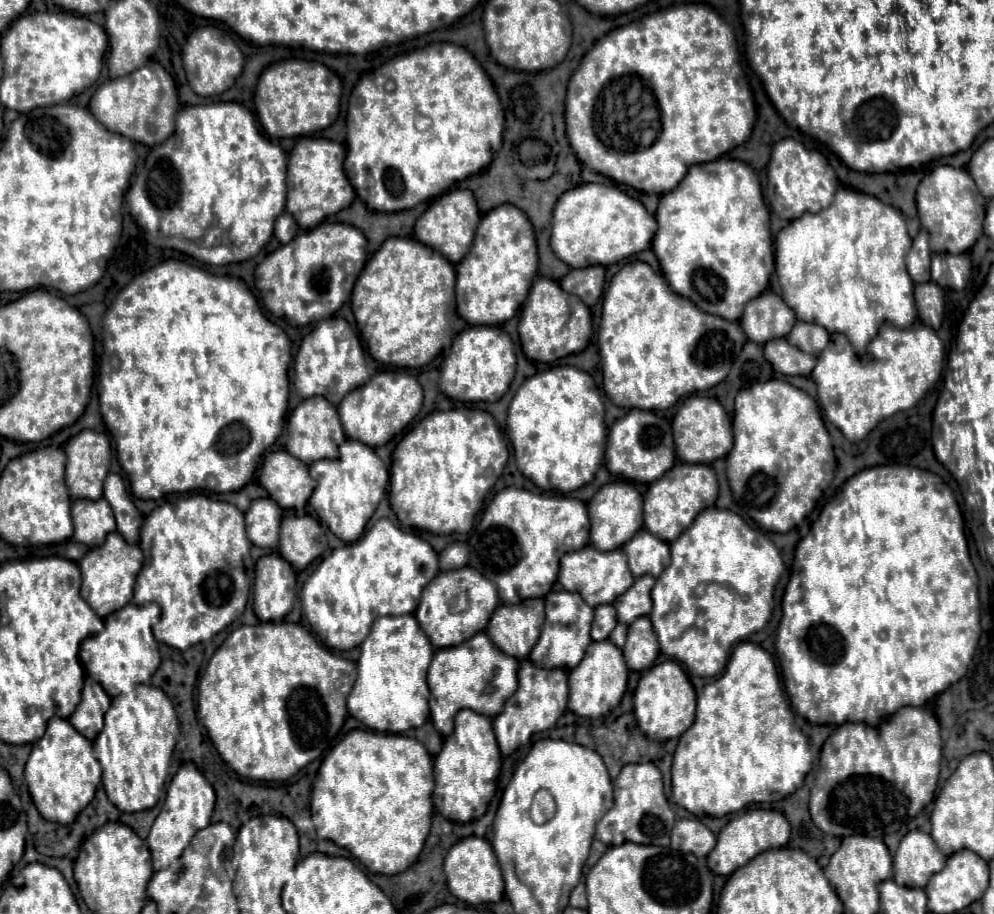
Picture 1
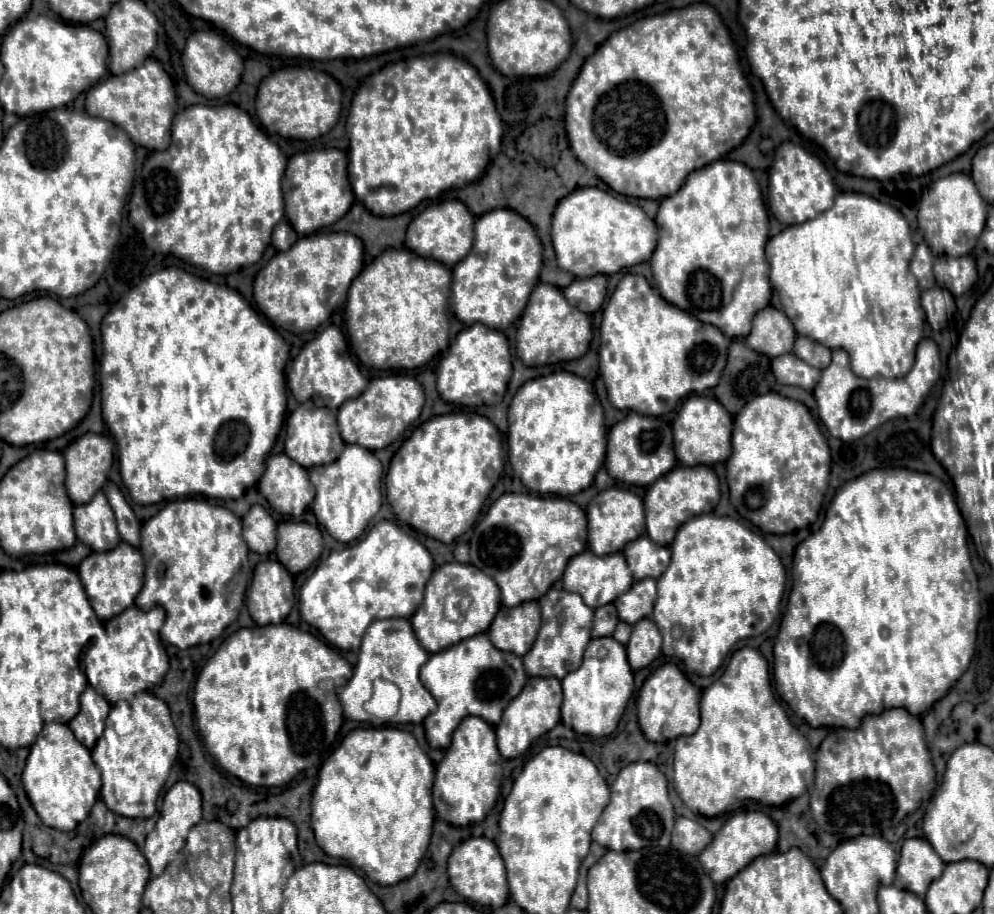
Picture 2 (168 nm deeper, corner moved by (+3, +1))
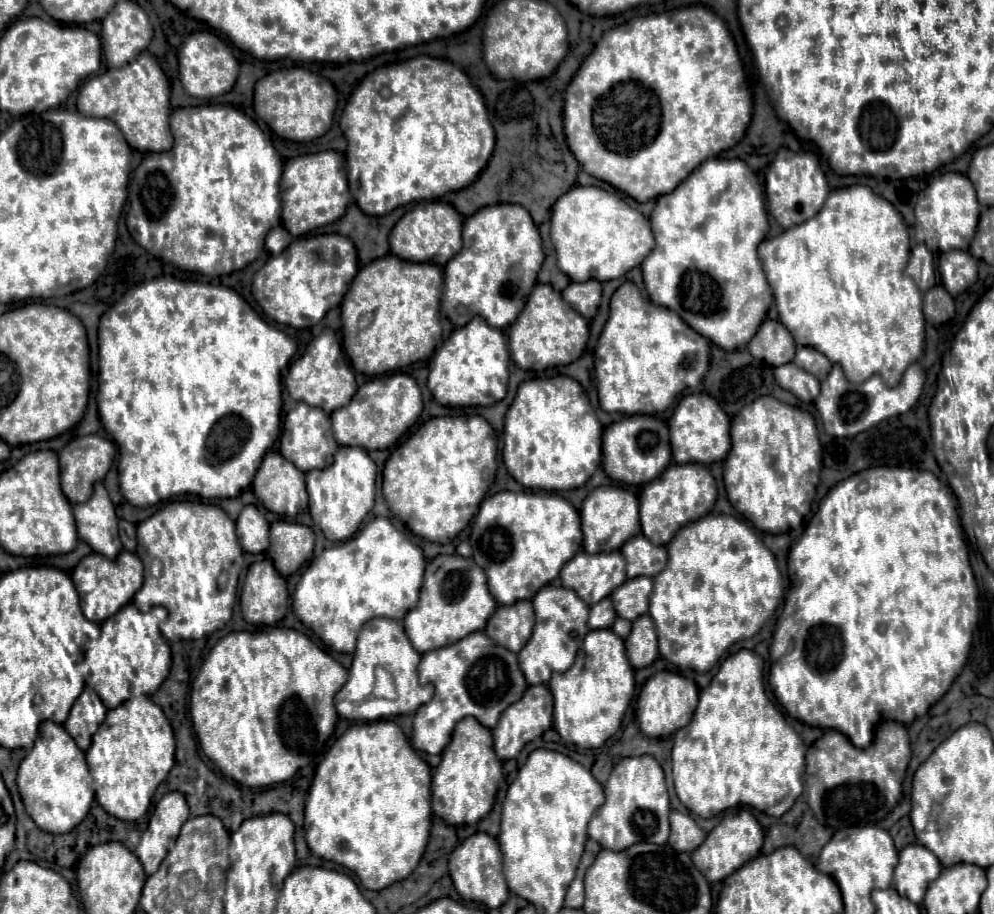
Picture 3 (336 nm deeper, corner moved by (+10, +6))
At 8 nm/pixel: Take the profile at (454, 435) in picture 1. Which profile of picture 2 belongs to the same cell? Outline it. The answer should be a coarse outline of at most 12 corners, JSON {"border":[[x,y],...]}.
{"border":[[478,413],[412,431],[390,461],[396,517],[442,543],[476,521],[502,473]]}

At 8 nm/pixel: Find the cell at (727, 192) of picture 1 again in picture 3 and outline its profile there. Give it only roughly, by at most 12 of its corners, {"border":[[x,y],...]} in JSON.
{"border":[[743,160],[657,200],[651,302],[721,350],[773,300],[769,218]]}

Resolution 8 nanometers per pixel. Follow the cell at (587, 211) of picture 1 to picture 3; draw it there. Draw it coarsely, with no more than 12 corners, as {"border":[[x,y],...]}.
{"border":[[597,186],[555,202],[571,282],[617,280],[655,246],[649,220]]}

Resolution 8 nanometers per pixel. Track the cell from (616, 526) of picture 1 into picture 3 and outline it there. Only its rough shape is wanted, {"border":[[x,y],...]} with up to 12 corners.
{"border":[[595,488],[581,506],[585,552],[641,534],[637,496]]}

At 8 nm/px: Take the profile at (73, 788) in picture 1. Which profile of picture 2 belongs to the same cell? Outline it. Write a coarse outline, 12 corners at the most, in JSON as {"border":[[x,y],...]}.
{"border":[[44,725],[22,785],[44,825],[72,831],[102,781],[68,725]]}

